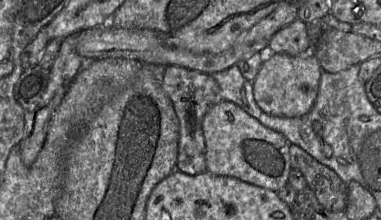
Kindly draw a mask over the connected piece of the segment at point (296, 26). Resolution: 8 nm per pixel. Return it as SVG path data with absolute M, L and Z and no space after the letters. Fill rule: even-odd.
M297 18L277 31L268 43L274 53L300 56L311 53L312 46L307 33L307 24Z

